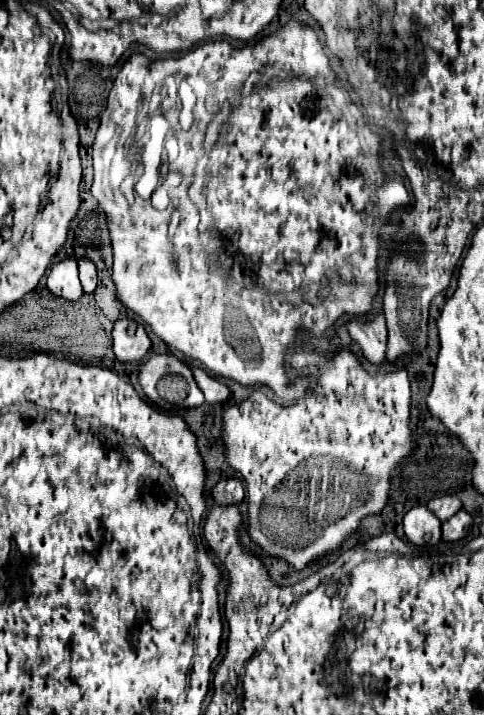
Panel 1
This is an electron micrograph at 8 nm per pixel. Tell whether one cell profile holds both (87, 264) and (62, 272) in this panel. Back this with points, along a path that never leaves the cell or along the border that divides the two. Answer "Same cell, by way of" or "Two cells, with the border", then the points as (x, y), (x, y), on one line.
Two cells, with the border (78, 260), (79, 279), (81, 285), (83, 286), (84, 294)

